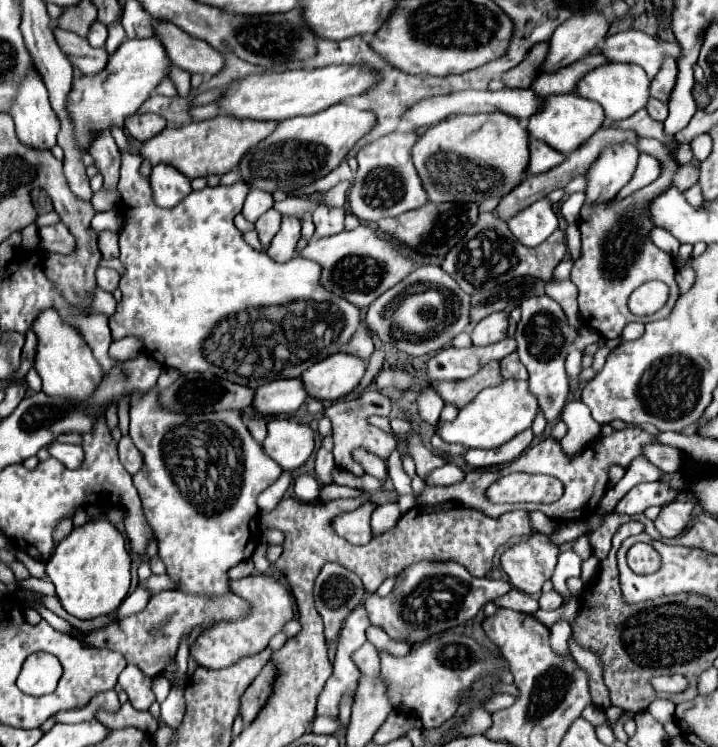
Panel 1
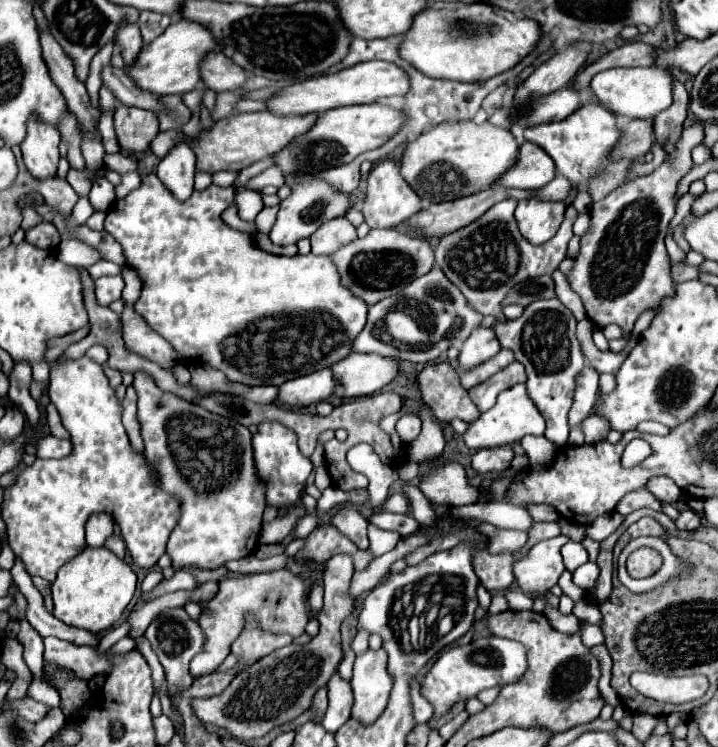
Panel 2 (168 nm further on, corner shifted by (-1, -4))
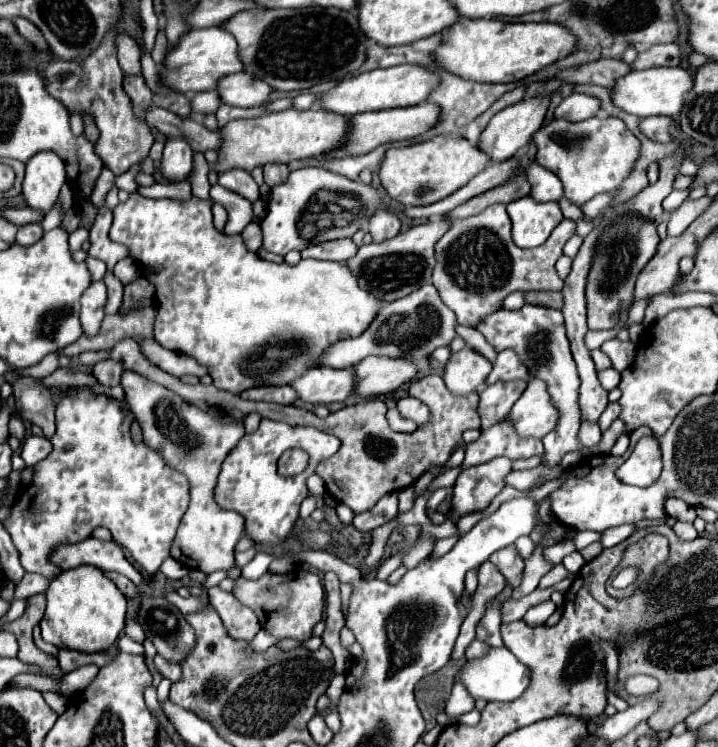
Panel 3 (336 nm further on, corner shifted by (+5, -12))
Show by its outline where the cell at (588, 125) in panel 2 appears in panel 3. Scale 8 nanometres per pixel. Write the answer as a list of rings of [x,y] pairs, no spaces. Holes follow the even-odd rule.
[[[588,118],[584,122],[552,120],[534,134],[538,148],[536,162],[554,172],[564,184],[564,196],[582,208],[588,200],[602,192],[614,192],[634,170],[640,156],[640,140],[626,128],[620,118]]]

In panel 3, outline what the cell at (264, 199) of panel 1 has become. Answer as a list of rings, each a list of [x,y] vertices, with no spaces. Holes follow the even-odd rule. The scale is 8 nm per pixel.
[[[220,184],[212,186],[210,196],[212,196],[212,202],[222,204],[226,208],[226,212],[228,212],[228,222],[226,222],[226,226],[222,230],[224,234],[228,234],[228,236],[240,234],[252,222],[252,218],[254,218],[252,204],[246,198],[222,188]]]

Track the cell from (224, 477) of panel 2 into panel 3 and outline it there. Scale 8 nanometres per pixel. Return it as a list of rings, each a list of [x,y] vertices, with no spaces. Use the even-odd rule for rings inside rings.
[[[132,370],[122,372],[120,386],[124,388],[126,402],[142,428],[144,442],[156,452],[160,452],[172,468],[186,474],[190,482],[190,506],[186,514],[182,516],[170,554],[174,556],[174,560],[182,562],[184,566],[198,568],[206,574],[214,570],[232,568],[234,546],[244,534],[244,520],[240,520],[240,514],[236,512],[222,510],[214,502],[212,492],[214,492],[216,476],[220,472],[220,464],[224,462],[224,456],[228,456],[228,452],[244,436],[244,422],[214,418],[208,412],[200,410],[198,406],[186,404],[178,394],[170,392],[168,388]]]

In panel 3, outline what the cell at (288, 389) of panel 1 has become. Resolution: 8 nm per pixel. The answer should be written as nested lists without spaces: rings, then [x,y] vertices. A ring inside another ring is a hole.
[[[308,368],[304,376],[300,376],[292,384],[302,402],[308,404],[334,404],[344,402],[356,390],[356,374],[348,370],[334,368]]]

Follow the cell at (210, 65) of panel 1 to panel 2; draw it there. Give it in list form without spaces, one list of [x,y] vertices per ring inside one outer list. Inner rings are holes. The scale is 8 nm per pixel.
[[[212,50],[204,56],[200,64],[200,76],[206,88],[214,92],[224,92],[224,90],[236,90],[244,84],[246,74],[238,64],[234,64],[230,58],[226,58],[220,50]]]

